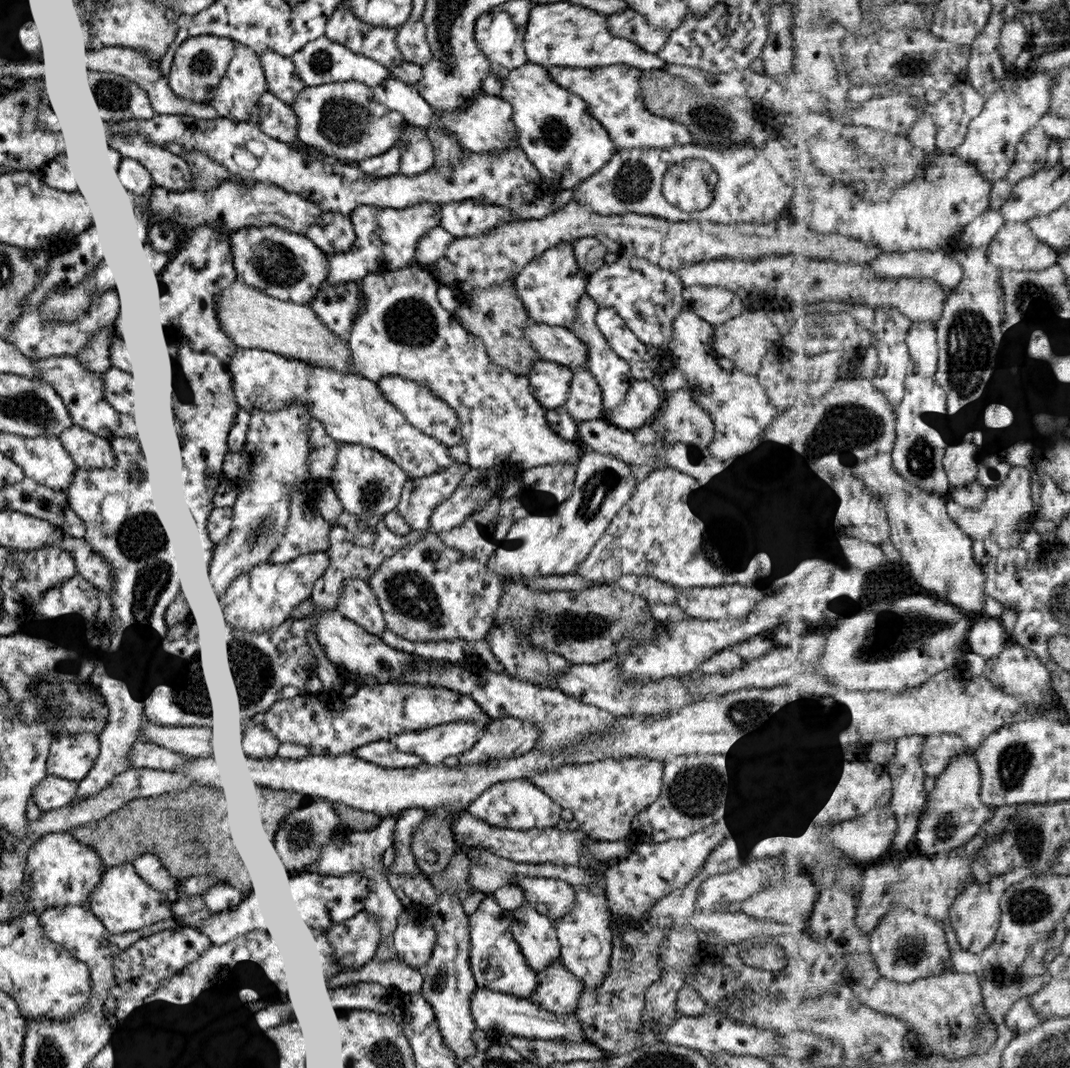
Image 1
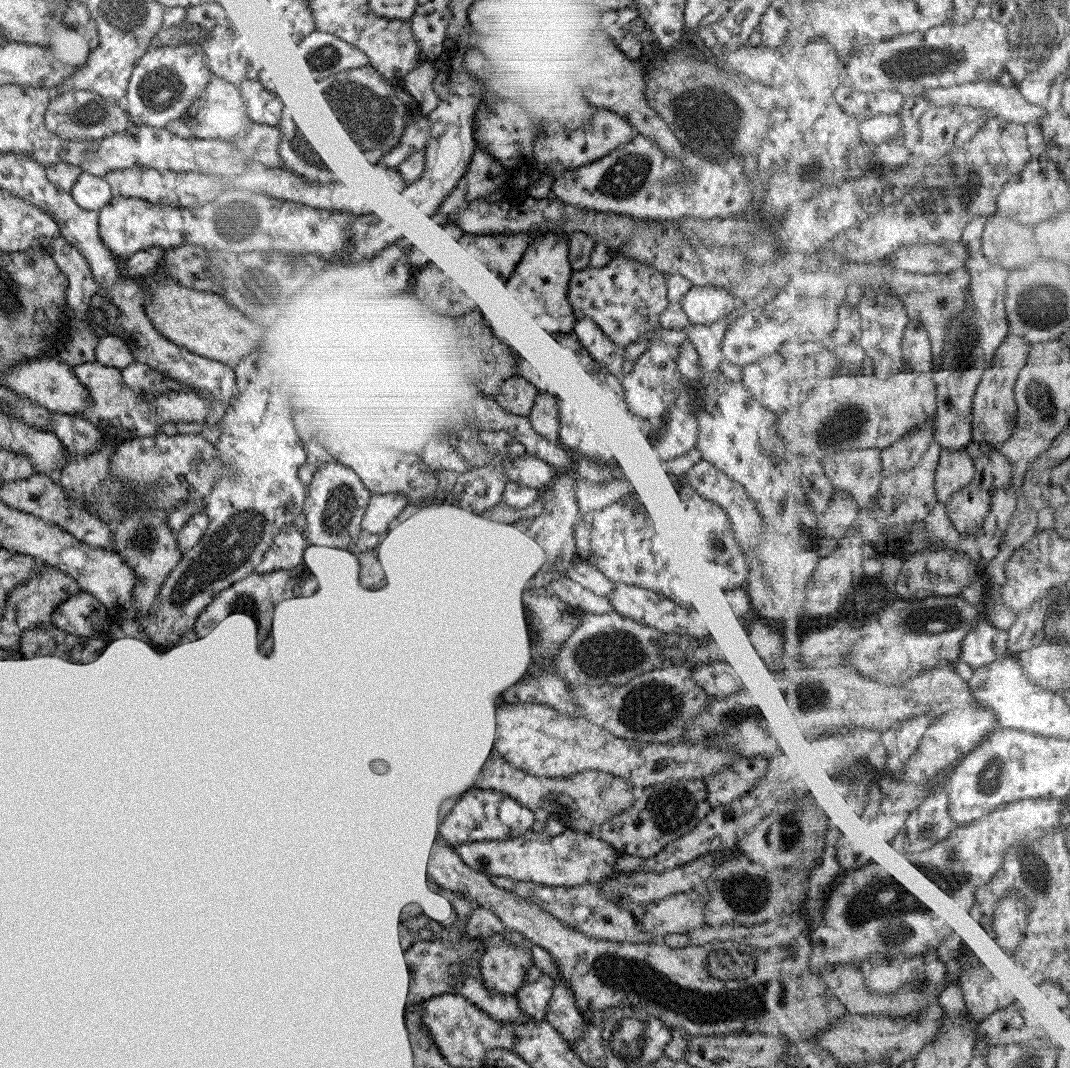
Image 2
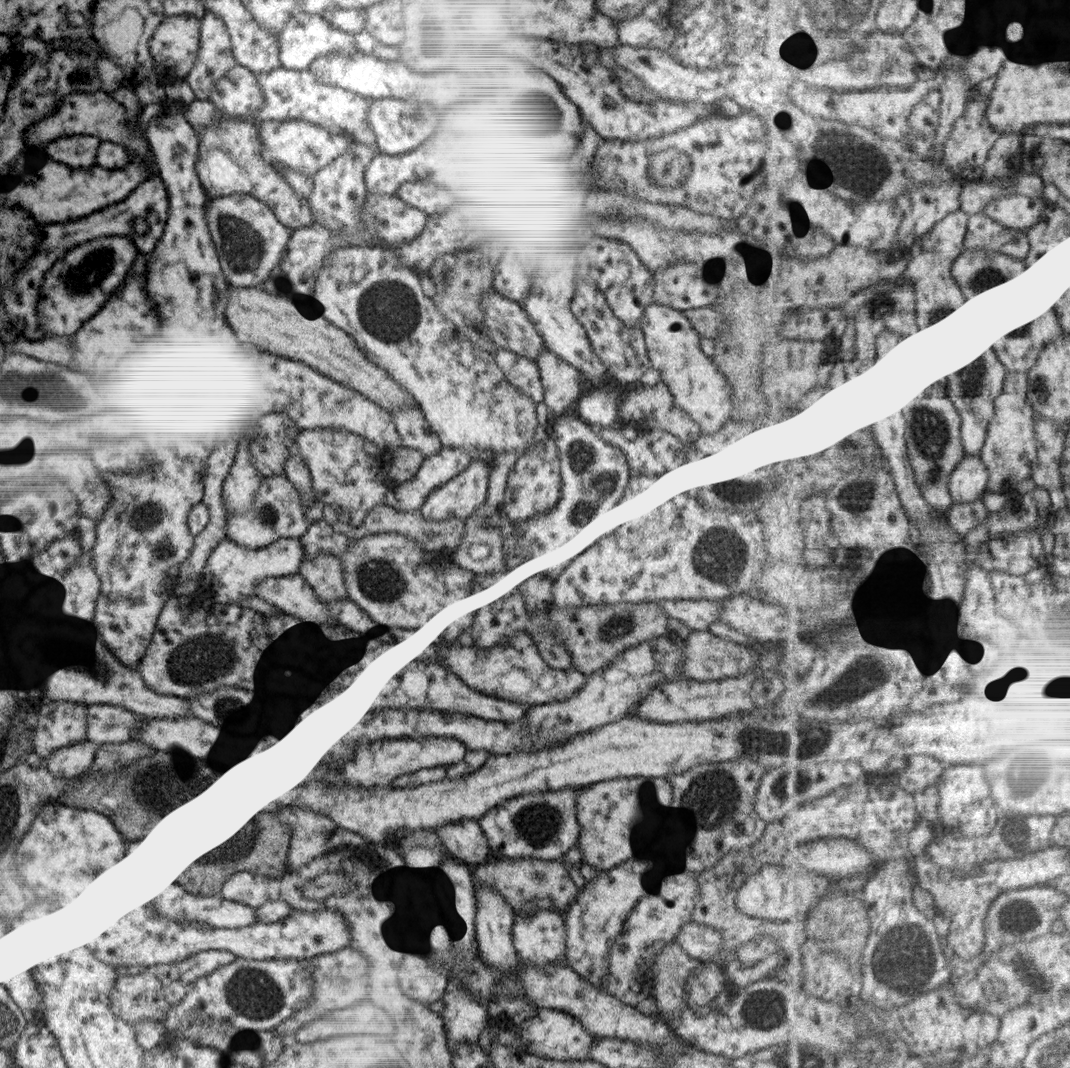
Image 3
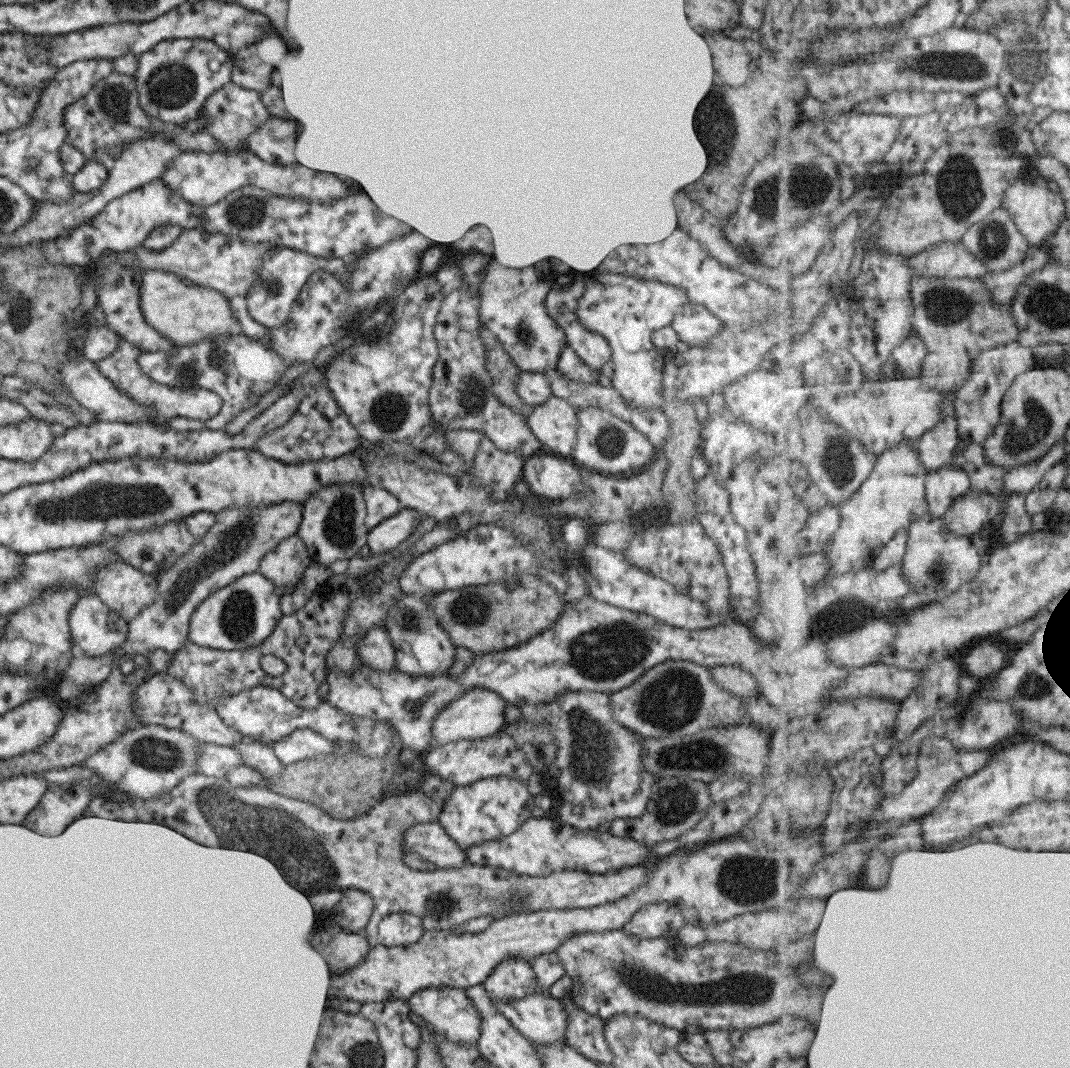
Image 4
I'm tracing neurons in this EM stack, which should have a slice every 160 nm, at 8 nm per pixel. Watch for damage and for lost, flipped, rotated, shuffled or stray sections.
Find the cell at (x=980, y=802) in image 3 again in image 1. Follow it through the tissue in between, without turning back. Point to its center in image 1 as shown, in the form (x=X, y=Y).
(x=955, y=813)

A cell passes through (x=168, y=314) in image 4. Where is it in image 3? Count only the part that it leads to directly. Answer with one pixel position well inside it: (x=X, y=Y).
(x=292, y=329)

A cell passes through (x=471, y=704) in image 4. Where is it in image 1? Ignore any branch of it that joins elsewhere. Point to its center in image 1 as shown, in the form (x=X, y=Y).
(x=433, y=745)

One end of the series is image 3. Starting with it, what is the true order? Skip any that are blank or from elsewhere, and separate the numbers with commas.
3, 1, 2, 4

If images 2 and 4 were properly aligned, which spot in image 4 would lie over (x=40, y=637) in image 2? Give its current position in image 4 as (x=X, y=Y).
(x=48, y=631)

